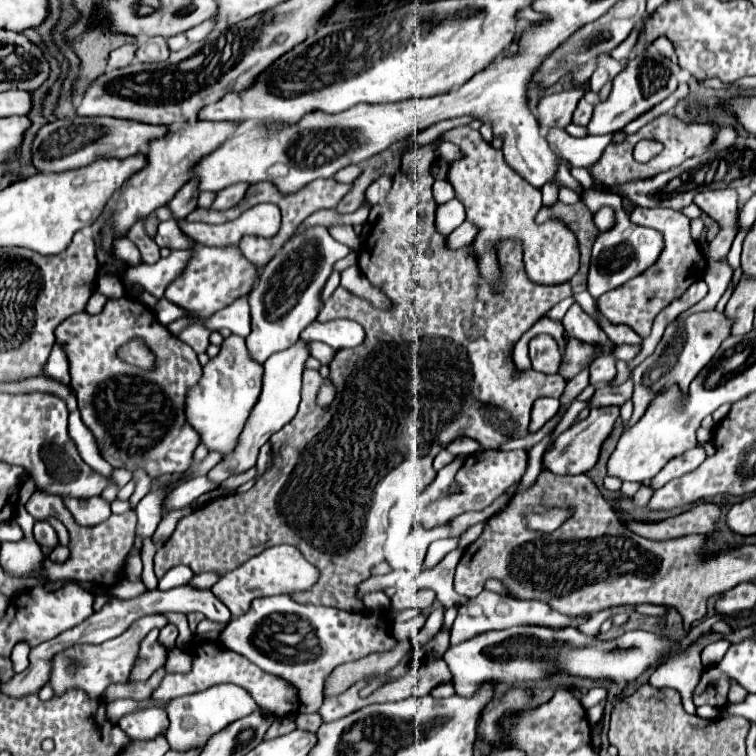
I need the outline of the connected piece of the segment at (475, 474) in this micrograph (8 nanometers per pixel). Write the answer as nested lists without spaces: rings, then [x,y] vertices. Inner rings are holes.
[[[482,450],[482,452],[476,452],[472,456],[466,456],[462,468],[456,472],[458,492],[456,494],[448,494],[448,506],[440,506],[438,510],[434,510],[434,516],[426,516],[424,518],[426,522],[422,526],[424,528],[444,526],[452,518],[456,518],[458,514],[484,510],[498,496],[502,496],[508,486],[520,482],[522,474],[526,470],[526,464],[528,464],[526,450],[510,450],[510,452],[506,452],[506,450]]]

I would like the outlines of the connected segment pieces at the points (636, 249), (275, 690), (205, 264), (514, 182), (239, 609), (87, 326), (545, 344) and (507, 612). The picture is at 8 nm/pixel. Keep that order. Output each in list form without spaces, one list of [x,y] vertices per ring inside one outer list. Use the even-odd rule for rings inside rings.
[[[585,190],[583,200],[590,211],[593,207],[612,206],[616,215],[616,226],[608,232],[602,232],[594,244],[590,272],[588,272],[588,292],[594,300],[598,300],[604,292],[618,288],[620,284],[636,278],[646,268],[650,268],[658,256],[662,254],[662,234],[654,228],[646,228],[630,222],[628,214],[623,211],[622,199],[617,194],[608,194],[602,190]]]
[[[204,642],[198,644],[194,650],[194,662],[192,662],[192,670],[188,674],[166,674],[166,678],[162,680],[160,688],[154,692],[154,700],[172,700],[178,696],[186,696],[186,694],[194,694],[194,692],[202,692],[210,686],[216,684],[224,684],[224,682],[232,682],[236,686],[242,686],[250,692],[250,696],[256,700],[256,704],[264,710],[268,710],[270,714],[276,716],[284,716],[290,712],[298,710],[298,688],[278,676],[266,674],[264,670],[260,670],[258,666],[254,666],[252,662],[248,662],[244,656],[238,656],[236,652],[230,652],[226,648],[218,648],[212,642]]]
[[[198,246],[192,252],[192,258],[184,272],[166,288],[164,296],[168,301],[184,308],[186,312],[193,312],[195,318],[202,320],[230,306],[238,298],[246,296],[252,290],[256,276],[256,266],[250,264],[250,260],[246,260],[238,248]]]
[[[470,126],[454,128],[442,138],[458,144],[464,152],[464,158],[450,166],[448,182],[454,186],[456,198],[466,206],[466,218],[480,228],[474,240],[474,252],[482,276],[494,286],[500,284],[502,272],[494,254],[494,246],[498,244],[498,240],[518,238],[524,246],[524,264],[530,280],[544,286],[564,284],[566,280],[570,280],[580,266],[578,244],[574,234],[558,220],[550,220],[542,226],[534,224],[534,216],[542,204],[540,190],[522,180],[518,172],[512,172],[512,168],[504,160],[502,150],[496,150],[492,144],[488,144],[478,130]]]
[[[272,546],[264,550],[262,554],[254,556],[252,560],[238,566],[234,572],[228,572],[222,576],[214,586],[212,592],[228,606],[232,616],[242,616],[250,610],[250,604],[254,598],[262,596],[278,596],[278,594],[294,594],[310,590],[318,582],[318,568],[304,560],[302,552],[294,546]]]
[[[118,298],[108,300],[104,310],[96,316],[88,312],[74,314],[66,318],[56,328],[56,344],[62,346],[66,352],[68,364],[70,364],[70,376],[72,376],[72,392],[78,398],[78,408],[82,414],[82,422],[92,430],[96,436],[96,442],[100,446],[102,456],[114,466],[122,466],[126,470],[144,468],[152,478],[168,474],[168,472],[186,472],[192,466],[192,454],[194,448],[200,444],[198,432],[192,430],[192,426],[186,422],[184,416],[184,398],[192,384],[196,384],[202,376],[202,366],[194,354],[184,342],[180,342],[176,336],[168,332],[164,324],[158,322],[154,312],[144,306],[140,300],[134,298]],[[130,338],[144,338],[146,344],[156,354],[156,370],[144,372],[136,366],[130,366],[122,362],[116,352],[122,344],[126,344]]]
[[[540,334],[530,342],[530,356],[532,356],[532,370],[542,374],[556,374],[560,364],[560,350],[552,336]]]
[[[482,592],[478,594],[476,598],[470,598],[466,604],[462,604],[458,608],[458,616],[452,624],[452,630],[450,630],[450,644],[458,644],[462,640],[470,640],[482,632],[490,632],[490,630],[504,630],[504,628],[512,628],[512,626],[520,626],[520,624],[530,624],[530,622],[536,622],[536,624],[548,624],[548,626],[568,626],[568,624],[582,624],[586,622],[588,618],[584,620],[578,620],[578,618],[568,618],[556,610],[552,610],[546,602],[540,602],[540,600],[514,600],[514,598],[506,598],[506,596],[500,596],[500,594],[494,594],[494,592]]]

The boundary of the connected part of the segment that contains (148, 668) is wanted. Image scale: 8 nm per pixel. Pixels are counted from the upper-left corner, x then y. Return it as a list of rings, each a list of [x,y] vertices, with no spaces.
[[[150,630],[148,636],[142,640],[140,654],[138,654],[138,660],[134,662],[134,672],[130,674],[128,682],[148,680],[158,668],[166,664],[168,650],[162,648],[162,644],[158,644],[158,632],[160,630]]]

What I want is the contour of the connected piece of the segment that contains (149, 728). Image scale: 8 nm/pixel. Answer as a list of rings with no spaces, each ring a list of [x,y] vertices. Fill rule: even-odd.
[[[148,708],[148,710],[140,710],[124,716],[118,722],[118,726],[132,740],[154,740],[164,734],[164,730],[170,726],[170,720],[164,710]]]

